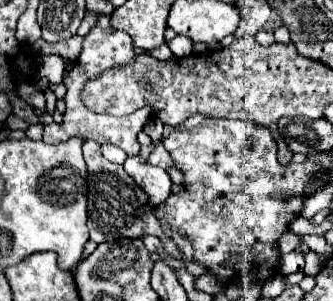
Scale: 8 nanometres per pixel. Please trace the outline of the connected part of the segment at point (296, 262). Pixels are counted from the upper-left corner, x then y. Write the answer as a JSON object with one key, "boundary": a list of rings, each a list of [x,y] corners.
{"boundary":[[[292,252],[292,254],[286,254],[282,256],[282,274],[290,274],[290,272],[302,272],[304,268],[304,254],[298,254],[298,252]]]}

